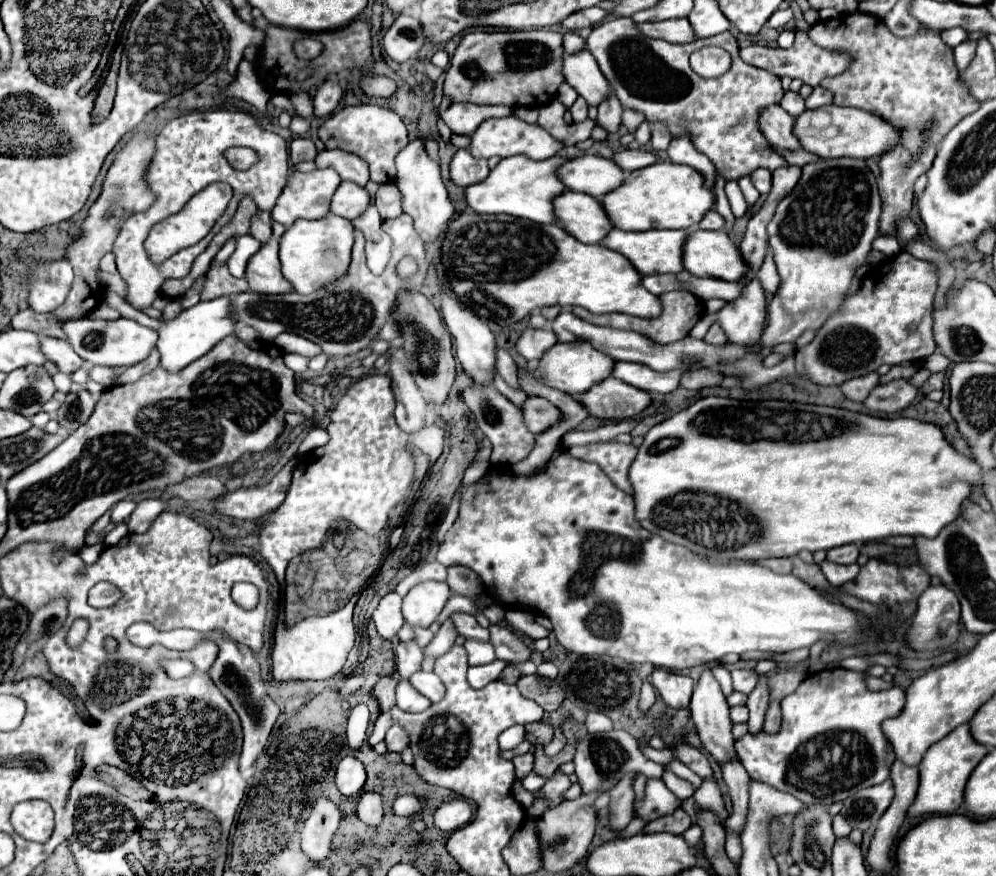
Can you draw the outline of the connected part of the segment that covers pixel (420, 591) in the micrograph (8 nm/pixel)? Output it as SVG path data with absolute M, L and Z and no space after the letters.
M422 582L404 596L404 620L412 626L428 628L438 618L448 598L450 588L446 586L446 582Z

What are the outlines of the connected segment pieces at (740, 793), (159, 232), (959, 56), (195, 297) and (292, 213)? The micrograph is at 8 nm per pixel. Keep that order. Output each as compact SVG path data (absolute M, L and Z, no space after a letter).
M732 760L722 766L724 782L730 790L732 798L732 814L726 820L726 826L732 828L736 834L740 834L744 822L746 822L746 808L748 808L748 780L744 766L738 760Z
M210 184L208 188L204 188L202 192L198 192L186 206L182 212L162 220L160 224L156 224L146 240L146 250L150 252L150 258L155 264L164 262L164 258L170 258L172 254L176 254L182 248L188 248L192 244L198 244L216 224L216 220L224 214L224 210L228 208L228 202L232 198L232 188L228 184Z
M967 39L954 48L954 60L956 60L958 70L964 70L974 58L976 54L976 42L977 41Z
M200 276L200 278L192 284L192 288L184 294L184 310L192 308L192 306L196 306L196 304L200 302L200 290L202 290L202 286L204 286L204 280L206 280L206 276Z
M314 170L314 172L292 172L288 184L284 186L276 206L272 208L272 220L290 228L298 218L318 220L330 212L330 200L340 184L340 176L334 170Z

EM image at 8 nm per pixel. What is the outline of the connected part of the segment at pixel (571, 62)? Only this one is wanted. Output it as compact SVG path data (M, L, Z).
M582 50L578 54L564 54L564 78L566 82L582 96L590 106L602 104L610 94L612 88L602 78L602 72L598 70L598 64L594 62L594 56L588 50Z

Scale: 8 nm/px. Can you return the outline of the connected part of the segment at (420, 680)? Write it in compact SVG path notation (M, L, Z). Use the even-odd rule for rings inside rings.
M420 670L420 672L412 674L410 684L412 684L420 694L424 694L426 698L430 698L432 702L440 702L440 700L444 698L444 694L446 694L446 688L444 688L442 680L440 680L434 672L422 672L422 670Z

